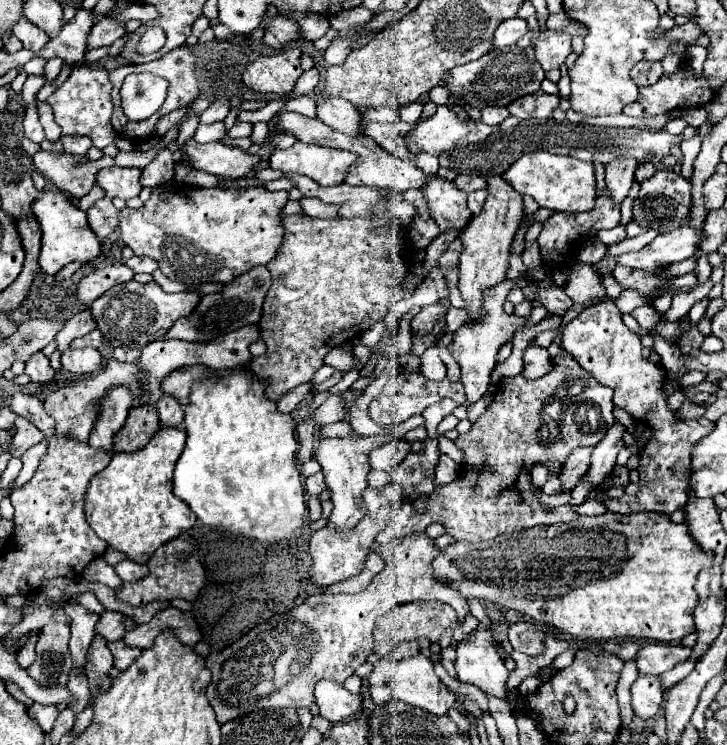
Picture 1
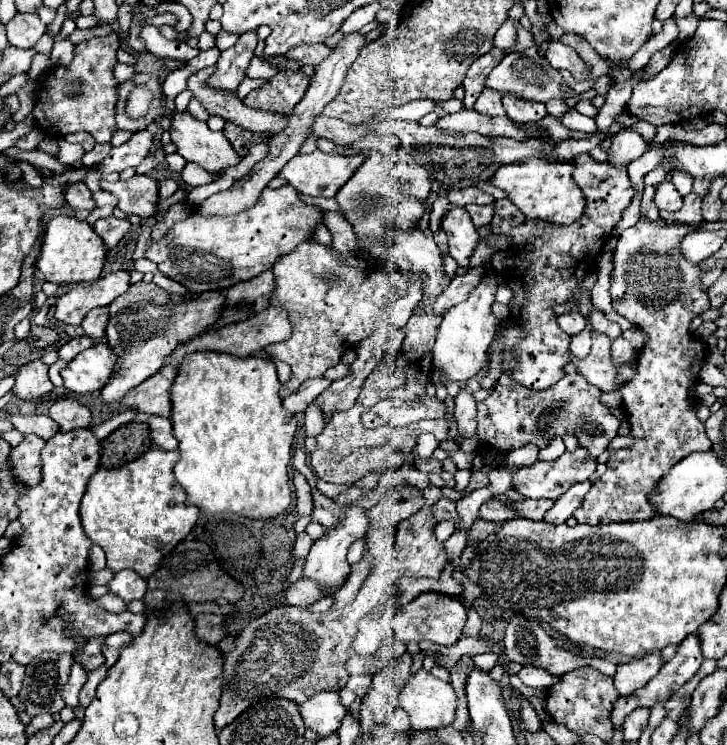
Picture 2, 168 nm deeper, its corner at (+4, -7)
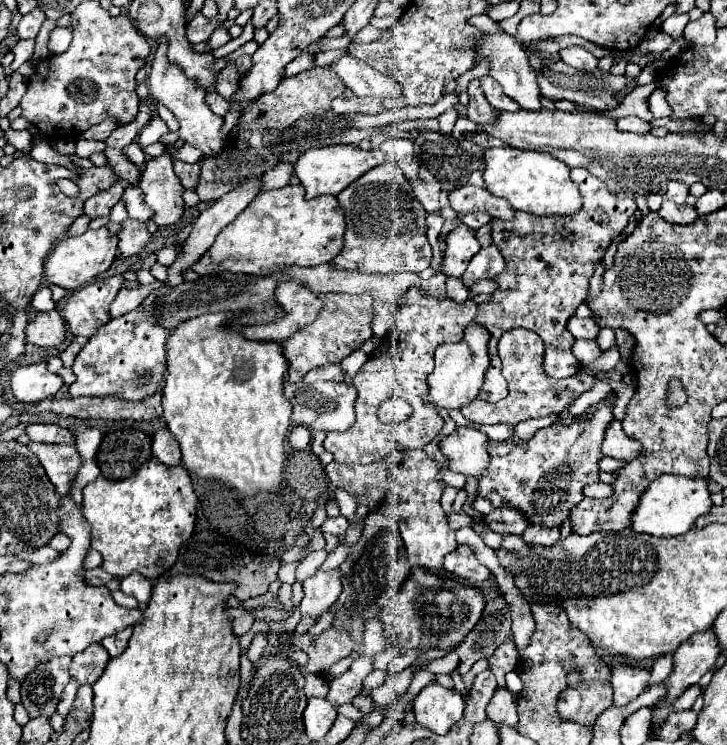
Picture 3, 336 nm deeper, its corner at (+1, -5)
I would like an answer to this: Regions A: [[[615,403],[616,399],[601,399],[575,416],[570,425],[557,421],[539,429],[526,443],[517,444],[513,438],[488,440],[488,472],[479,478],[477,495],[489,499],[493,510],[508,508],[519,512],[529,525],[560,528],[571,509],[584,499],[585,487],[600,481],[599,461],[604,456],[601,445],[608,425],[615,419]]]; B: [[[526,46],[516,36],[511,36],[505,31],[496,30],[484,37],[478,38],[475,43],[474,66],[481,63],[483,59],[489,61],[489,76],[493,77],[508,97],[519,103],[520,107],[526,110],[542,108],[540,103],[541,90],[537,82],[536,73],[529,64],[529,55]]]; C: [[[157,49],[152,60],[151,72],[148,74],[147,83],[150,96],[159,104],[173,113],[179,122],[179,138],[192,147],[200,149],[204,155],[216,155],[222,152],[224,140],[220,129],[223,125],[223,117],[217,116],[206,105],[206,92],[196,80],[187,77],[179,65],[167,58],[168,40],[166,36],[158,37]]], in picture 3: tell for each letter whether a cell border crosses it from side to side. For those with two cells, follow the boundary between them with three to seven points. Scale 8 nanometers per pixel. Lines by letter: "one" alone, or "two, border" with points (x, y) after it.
A: one
B: one
C: one

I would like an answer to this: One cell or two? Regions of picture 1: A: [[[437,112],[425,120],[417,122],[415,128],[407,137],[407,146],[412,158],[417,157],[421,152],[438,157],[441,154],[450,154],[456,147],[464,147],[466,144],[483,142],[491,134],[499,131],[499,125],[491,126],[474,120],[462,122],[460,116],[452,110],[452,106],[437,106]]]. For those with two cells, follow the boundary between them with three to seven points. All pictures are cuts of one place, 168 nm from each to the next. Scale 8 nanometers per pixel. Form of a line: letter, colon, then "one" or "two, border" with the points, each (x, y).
A: one

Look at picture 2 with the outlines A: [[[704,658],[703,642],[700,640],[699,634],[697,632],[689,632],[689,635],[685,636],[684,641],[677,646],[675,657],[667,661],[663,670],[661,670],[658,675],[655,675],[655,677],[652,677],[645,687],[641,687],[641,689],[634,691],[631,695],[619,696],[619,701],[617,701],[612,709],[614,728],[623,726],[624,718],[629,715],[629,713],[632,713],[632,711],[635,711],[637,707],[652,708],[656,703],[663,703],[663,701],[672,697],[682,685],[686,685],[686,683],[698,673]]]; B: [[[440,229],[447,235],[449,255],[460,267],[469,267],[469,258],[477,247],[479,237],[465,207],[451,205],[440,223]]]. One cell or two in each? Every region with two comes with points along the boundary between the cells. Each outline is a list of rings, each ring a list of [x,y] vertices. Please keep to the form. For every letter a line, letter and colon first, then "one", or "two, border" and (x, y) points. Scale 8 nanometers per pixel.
A: one
B: one

